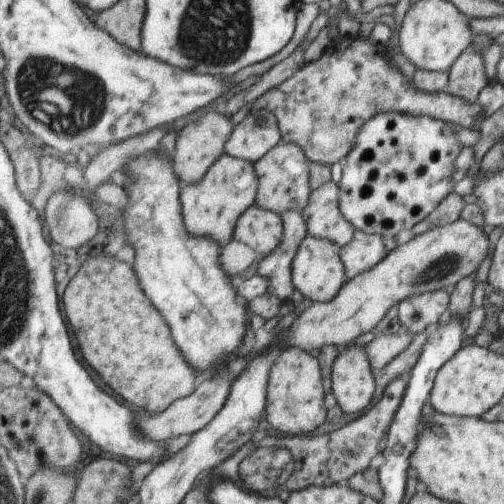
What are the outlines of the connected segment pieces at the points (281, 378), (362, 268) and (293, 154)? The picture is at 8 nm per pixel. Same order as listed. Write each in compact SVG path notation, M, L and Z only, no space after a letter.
M288 348L280 355L272 370L267 420L282 432L296 436L312 434L328 420L326 391L323 365L319 357L312 356L302 348Z
M363 230L356 233L354 242L341 250L350 280L374 269L386 257L384 237L380 234L366 234Z
M283 140L266 157L259 160L257 170L260 176L259 200L257 204L284 215L288 210L306 211L312 192L312 166L313 163L306 156L306 152L299 144Z

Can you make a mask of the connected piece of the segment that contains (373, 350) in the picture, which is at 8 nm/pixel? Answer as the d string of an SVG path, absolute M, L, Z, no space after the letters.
M404 330L394 334L378 335L367 346L367 354L374 370L382 370L400 352L410 346L412 335Z

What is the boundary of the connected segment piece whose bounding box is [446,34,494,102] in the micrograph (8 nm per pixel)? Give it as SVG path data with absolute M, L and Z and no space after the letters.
M476 34L476 40L472 42L472 50L467 50L462 57L454 62L449 70L449 81L446 90L450 94L464 98L466 102L474 102L477 100L478 94L483 90L484 86L488 83L485 68L487 63L484 61L482 52L490 48L494 44L494 37L486 34Z

